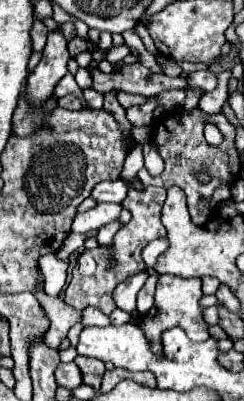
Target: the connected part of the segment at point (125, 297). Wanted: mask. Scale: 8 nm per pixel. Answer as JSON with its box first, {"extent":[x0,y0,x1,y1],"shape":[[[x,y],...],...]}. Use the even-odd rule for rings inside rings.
{"extent":[114,272,148,312],"shape":[[[140,272],[136,274],[134,278],[128,278],[126,282],[122,282],[116,290],[114,290],[114,300],[116,300],[116,306],[122,308],[124,312],[134,312],[136,310],[136,294],[138,290],[142,288],[142,284],[146,282],[148,274],[146,272]]]}

